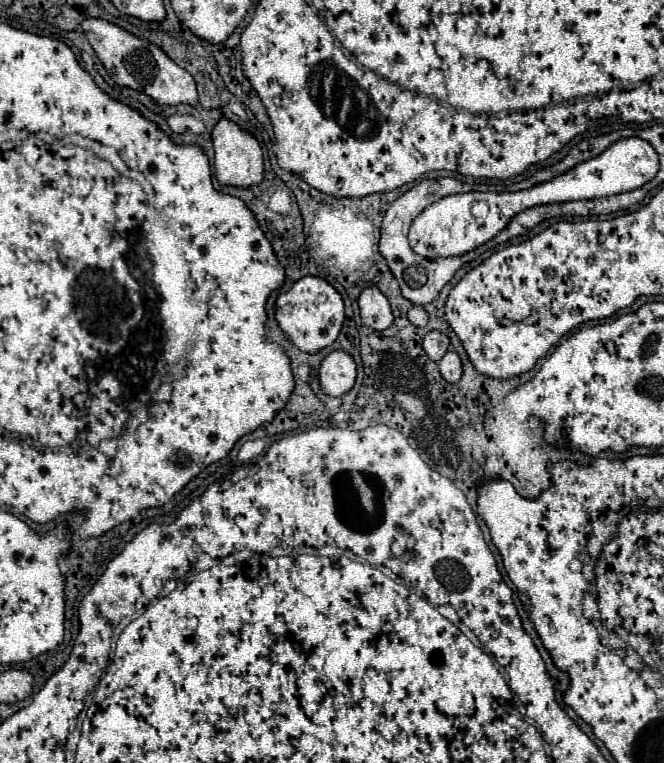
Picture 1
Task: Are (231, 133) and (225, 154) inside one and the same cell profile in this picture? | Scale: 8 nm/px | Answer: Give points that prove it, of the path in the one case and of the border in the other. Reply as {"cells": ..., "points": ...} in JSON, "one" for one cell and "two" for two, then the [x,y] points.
{"cells":"one","points":[[224,154]]}

